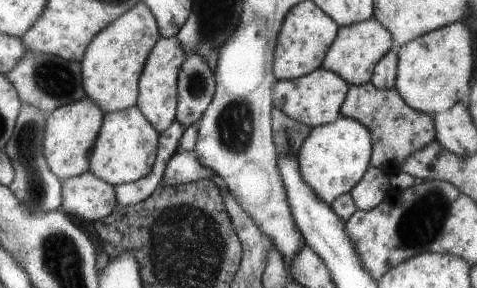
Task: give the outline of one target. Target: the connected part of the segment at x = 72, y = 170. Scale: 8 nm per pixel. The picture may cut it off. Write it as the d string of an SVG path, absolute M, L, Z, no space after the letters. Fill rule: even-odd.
M89 97L60 106L46 118L43 134L43 154L51 172L61 180L89 171L95 140L99 134L105 113Z

